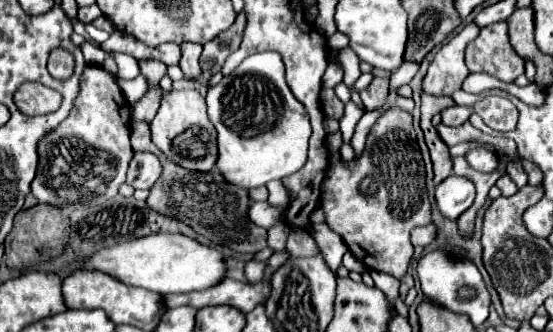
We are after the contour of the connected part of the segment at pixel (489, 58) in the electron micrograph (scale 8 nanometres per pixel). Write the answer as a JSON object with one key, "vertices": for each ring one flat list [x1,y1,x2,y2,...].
{"vertices":[[504,21,480,29,480,35,474,41,470,41,466,49,466,65,472,73,488,73,488,75,498,77,504,83,512,83,518,75,524,73,524,59,518,57,516,51,510,47,508,27]]}

